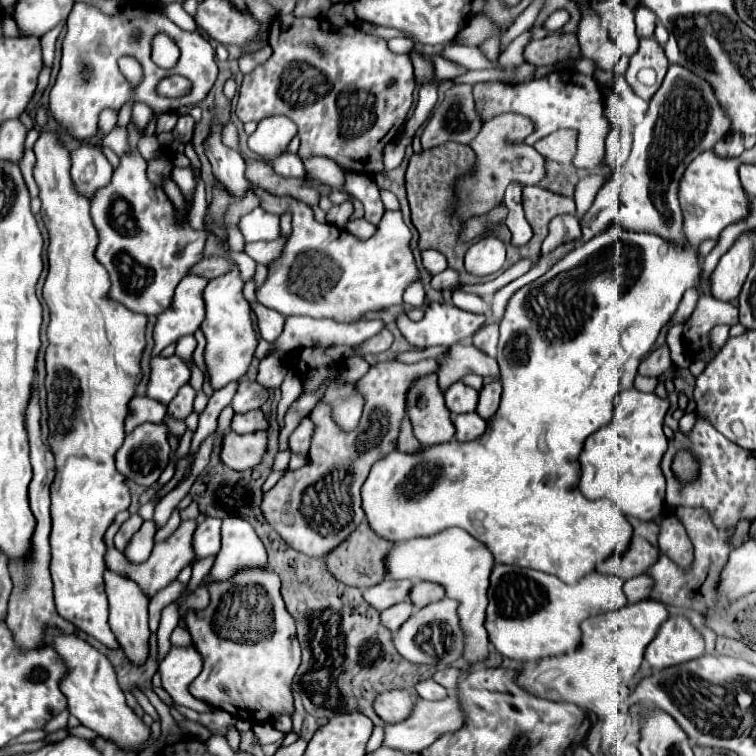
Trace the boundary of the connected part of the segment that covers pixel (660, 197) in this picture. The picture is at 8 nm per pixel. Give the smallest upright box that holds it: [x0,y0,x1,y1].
[617,64,729,244]

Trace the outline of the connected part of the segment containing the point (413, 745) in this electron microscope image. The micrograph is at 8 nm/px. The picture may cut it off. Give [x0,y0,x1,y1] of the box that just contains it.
[383,694,465,752]

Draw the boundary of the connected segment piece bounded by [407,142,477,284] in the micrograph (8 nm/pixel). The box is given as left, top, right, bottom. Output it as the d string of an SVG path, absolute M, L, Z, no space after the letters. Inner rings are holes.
M449 142L449 144L441 144L433 150L423 150L421 154L413 154L407 166L407 198L409 198L409 206L411 206L411 220L413 226L419 232L419 248L421 250L439 250L447 262L449 268L459 272L459 282L461 284L477 284L477 276L469 274L463 266L463 254L467 252L467 246L471 246L471 242L467 244L459 244L459 232L461 232L461 222L453 222L453 214L449 214L449 210L453 210L451 202L453 202L453 182L459 174L465 174L473 168L473 150L465 144L457 144L457 142Z

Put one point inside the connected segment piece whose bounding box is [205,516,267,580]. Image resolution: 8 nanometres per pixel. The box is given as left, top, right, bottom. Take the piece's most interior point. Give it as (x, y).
(240, 546)

